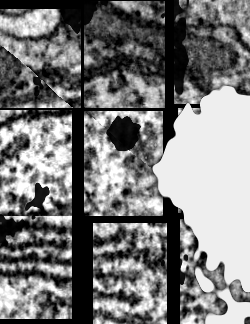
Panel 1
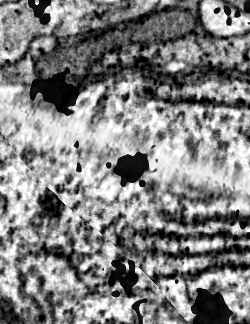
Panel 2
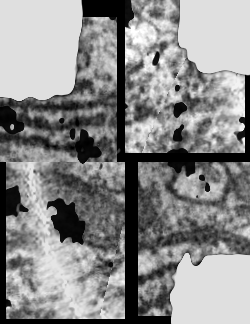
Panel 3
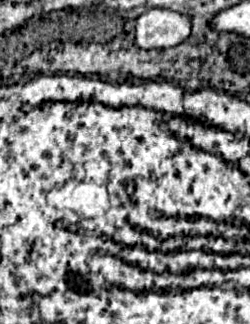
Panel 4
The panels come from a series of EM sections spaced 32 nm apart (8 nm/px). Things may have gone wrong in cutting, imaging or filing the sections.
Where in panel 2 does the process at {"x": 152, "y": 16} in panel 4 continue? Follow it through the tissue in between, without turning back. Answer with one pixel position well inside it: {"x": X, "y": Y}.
{"x": 220, "y": 20}

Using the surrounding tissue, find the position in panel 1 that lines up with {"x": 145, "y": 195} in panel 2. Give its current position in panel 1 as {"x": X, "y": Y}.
{"x": 122, "y": 211}

